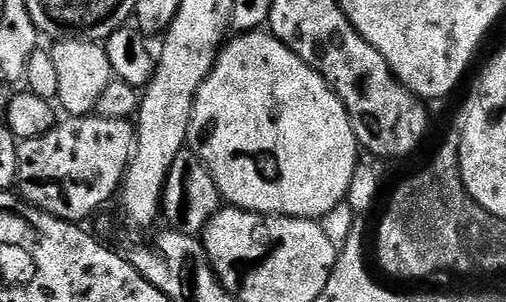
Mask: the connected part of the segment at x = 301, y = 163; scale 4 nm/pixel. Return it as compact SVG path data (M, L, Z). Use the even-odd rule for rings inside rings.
M251 31L233 38L218 50L213 68L195 93L188 150L201 158L228 206L242 207L258 215L320 220L335 205L344 203L351 177L359 165L359 144L347 109L325 78L312 71L272 33Z

